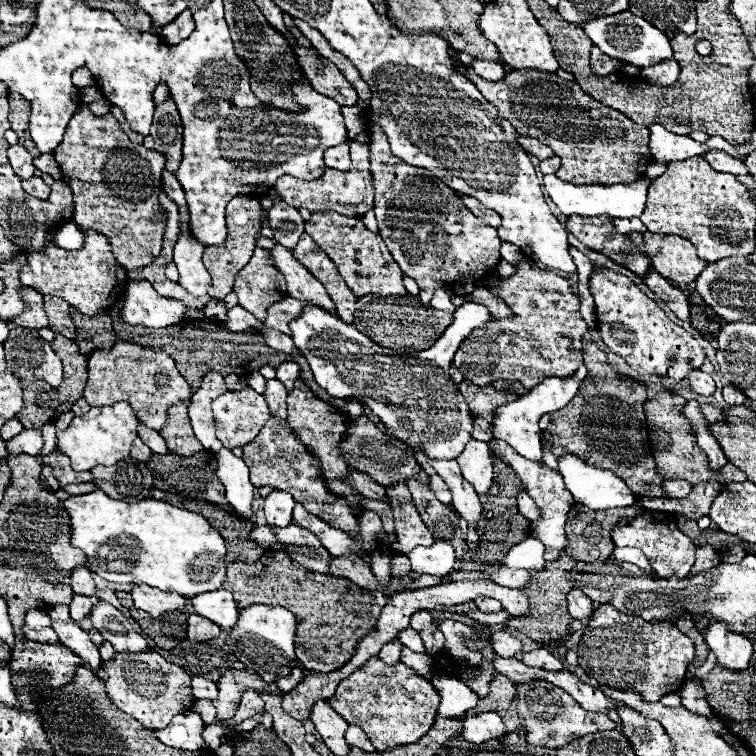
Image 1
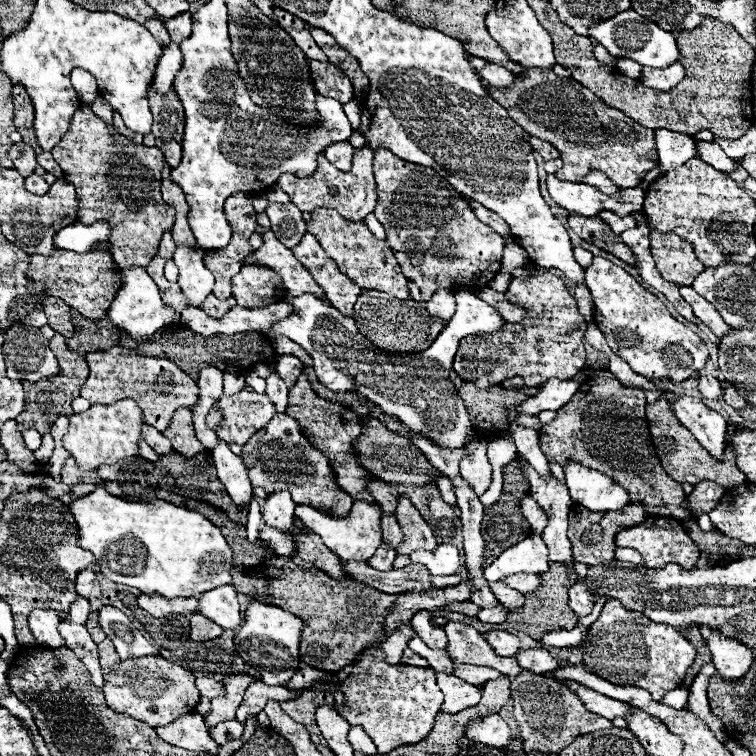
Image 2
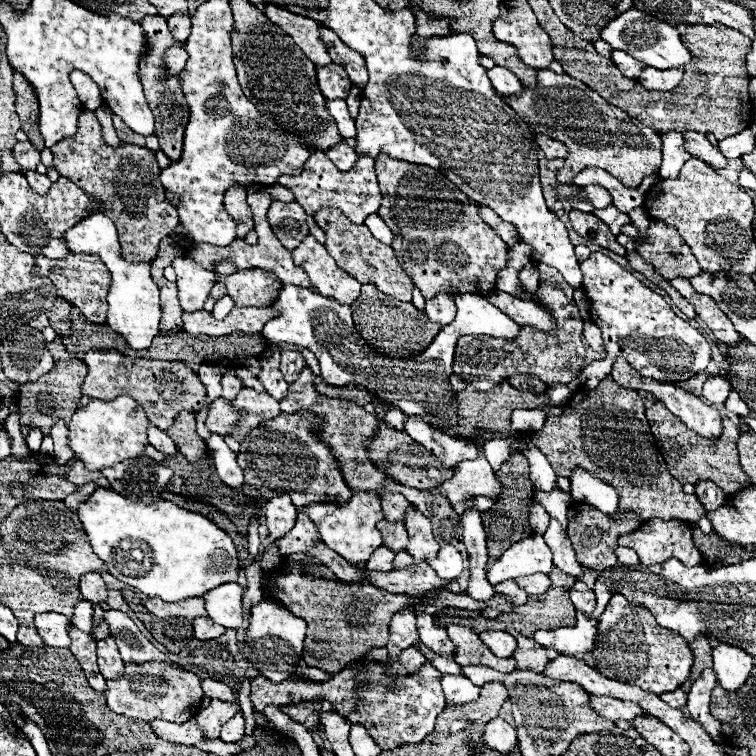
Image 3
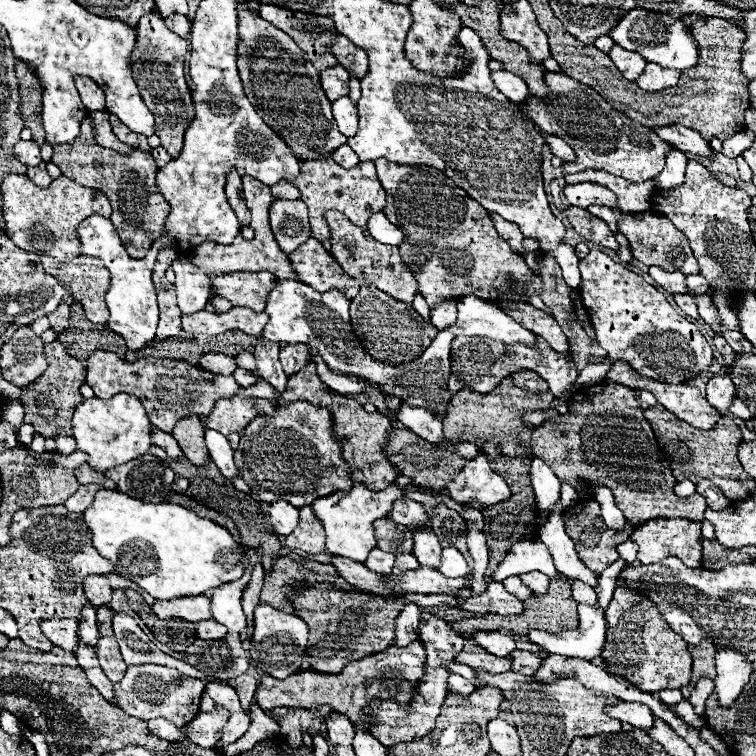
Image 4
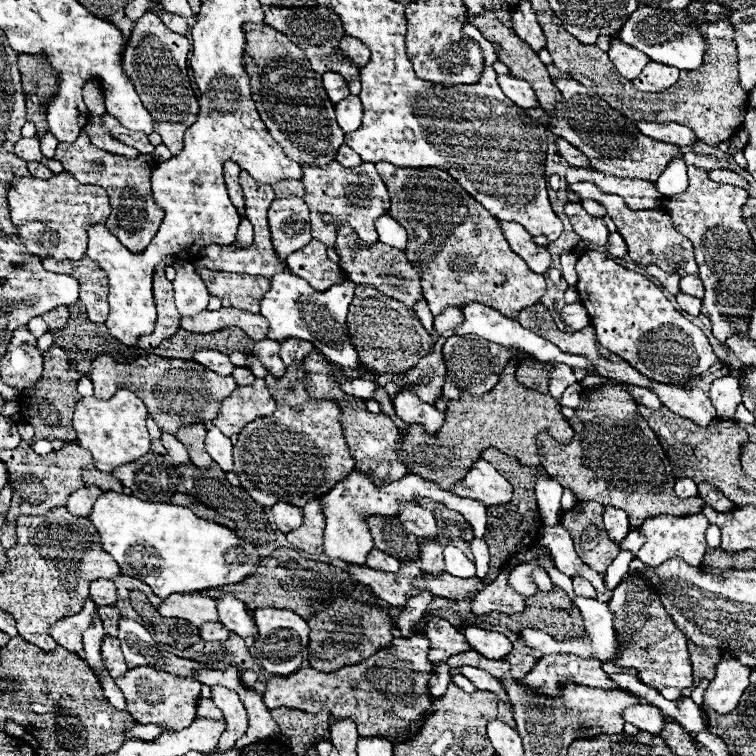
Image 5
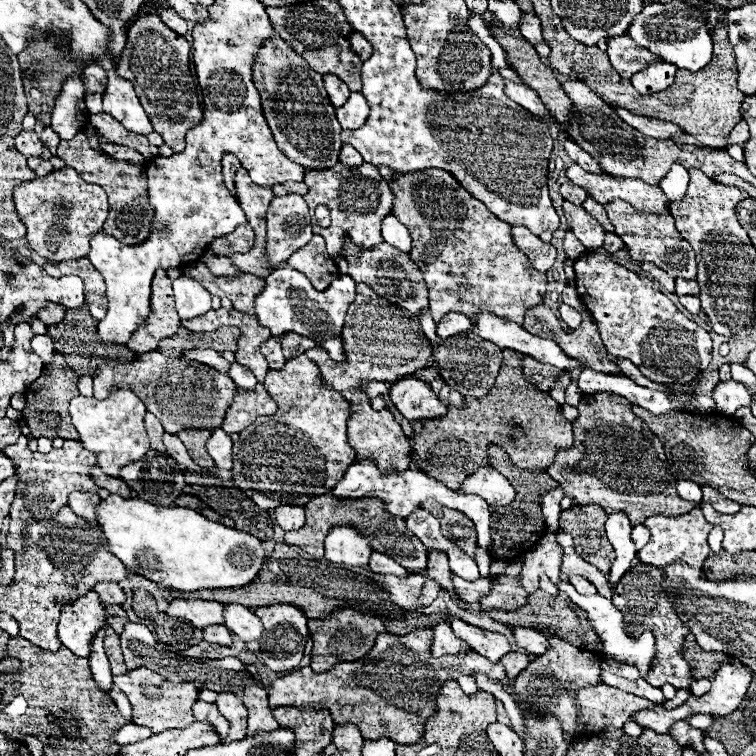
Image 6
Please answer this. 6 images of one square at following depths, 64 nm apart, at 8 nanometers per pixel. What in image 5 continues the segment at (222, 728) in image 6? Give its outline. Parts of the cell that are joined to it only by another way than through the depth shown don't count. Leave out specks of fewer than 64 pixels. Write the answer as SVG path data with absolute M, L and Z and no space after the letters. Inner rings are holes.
M200 700L196 706L196 716L198 718L212 718L212 720L222 720L222 712L216 708L212 700Z

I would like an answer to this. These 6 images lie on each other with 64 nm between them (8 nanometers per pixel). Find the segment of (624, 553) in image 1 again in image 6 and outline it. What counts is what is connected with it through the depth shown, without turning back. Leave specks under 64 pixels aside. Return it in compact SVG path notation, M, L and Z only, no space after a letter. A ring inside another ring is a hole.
M644 524L634 526L634 530L632 530L632 540L636 542L636 546L638 546L638 550L640 550L644 544L648 544L648 540L650 540L650 530L648 530Z

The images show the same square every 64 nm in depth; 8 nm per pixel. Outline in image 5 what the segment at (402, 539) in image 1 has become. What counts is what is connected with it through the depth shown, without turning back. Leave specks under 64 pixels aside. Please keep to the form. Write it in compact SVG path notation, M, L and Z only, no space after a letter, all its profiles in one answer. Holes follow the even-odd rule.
M420 542L422 546L422 554L420 554L420 562L422 562L422 570L430 572L430 574L444 574L444 556L442 556L442 544L438 542Z

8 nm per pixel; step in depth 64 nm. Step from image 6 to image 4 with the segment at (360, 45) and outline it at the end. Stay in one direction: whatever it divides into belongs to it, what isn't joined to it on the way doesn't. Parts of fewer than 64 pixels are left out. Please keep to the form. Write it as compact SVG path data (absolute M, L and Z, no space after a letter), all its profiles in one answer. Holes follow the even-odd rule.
M336 36L334 44L332 44L332 52L334 52L334 56L338 58L338 62L346 70L354 72L358 78L364 76L364 72L368 68L368 54L362 48L358 48L356 44L352 44L344 36Z

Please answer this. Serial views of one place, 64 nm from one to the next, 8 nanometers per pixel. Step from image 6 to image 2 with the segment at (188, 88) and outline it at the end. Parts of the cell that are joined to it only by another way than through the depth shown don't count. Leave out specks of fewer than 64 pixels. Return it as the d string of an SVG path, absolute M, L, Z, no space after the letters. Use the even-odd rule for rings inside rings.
M150 18L150 20L146 20L144 26L146 26L148 32L158 40L160 46L168 46L168 44L172 42L172 40L170 40L170 34L166 32L166 26L164 26L164 22L162 22L160 18ZM148 84L148 100L154 114L152 134L156 138L156 146L162 150L168 166L174 168L182 158L182 136L186 120L182 102L174 88L168 94L158 94L154 84Z

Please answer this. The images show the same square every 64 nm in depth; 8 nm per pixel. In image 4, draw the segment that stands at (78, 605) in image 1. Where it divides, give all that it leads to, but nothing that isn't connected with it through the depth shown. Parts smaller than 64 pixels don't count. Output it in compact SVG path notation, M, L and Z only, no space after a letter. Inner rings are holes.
M86 604L82 608L82 614L80 614L80 638L92 650L96 648L96 642L98 642L100 634L98 634L98 624L96 624L96 608L92 604Z

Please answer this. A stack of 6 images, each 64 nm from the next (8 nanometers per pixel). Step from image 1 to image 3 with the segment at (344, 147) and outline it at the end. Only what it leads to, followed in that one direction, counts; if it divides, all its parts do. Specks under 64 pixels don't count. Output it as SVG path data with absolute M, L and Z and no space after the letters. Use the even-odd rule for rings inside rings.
M336 144L336 148L332 148L332 152L326 152L326 156L340 168L340 170L350 170L356 160L358 160L358 154L354 152L352 146L348 144Z

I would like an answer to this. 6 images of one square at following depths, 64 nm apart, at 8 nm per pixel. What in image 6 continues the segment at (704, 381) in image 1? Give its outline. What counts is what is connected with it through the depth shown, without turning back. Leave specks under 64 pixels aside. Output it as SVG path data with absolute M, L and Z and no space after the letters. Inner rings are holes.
M736 380L720 382L714 388L714 396L712 398L716 402L716 410L722 416L732 416L738 408L752 404L752 394Z

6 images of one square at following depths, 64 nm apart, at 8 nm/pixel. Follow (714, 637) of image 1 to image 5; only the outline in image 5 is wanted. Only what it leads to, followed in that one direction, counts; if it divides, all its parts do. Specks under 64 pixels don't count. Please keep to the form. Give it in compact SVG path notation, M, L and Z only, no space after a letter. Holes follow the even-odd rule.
M724 654L722 662L716 666L716 676L708 686L700 708L702 710L710 708L718 714L732 712L738 706L740 696L748 688L750 672L752 668L740 664L734 656Z

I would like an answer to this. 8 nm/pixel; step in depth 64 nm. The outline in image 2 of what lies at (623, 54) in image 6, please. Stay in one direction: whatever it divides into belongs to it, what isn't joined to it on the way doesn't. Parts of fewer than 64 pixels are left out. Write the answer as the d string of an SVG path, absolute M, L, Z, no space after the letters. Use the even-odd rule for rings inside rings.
M616 58L616 68L628 78L640 78L642 66L630 58Z

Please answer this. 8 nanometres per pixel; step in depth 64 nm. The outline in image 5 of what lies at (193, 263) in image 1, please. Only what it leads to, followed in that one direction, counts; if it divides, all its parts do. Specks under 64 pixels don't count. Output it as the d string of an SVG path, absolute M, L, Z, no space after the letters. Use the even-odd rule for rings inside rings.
M180 262L174 264L176 278L174 278L174 298L180 316L196 316L208 308L208 290L200 276L196 276L194 266Z

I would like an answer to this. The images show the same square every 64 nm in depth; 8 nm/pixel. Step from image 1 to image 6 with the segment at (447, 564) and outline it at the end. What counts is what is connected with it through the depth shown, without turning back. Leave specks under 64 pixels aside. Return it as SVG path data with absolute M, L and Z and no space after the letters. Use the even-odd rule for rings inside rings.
M456 550L456 552L450 552L448 554L448 560L450 560L450 568L456 576L464 578L464 580L478 580L480 578L480 570L478 570L478 564L474 558L470 558L468 554Z

